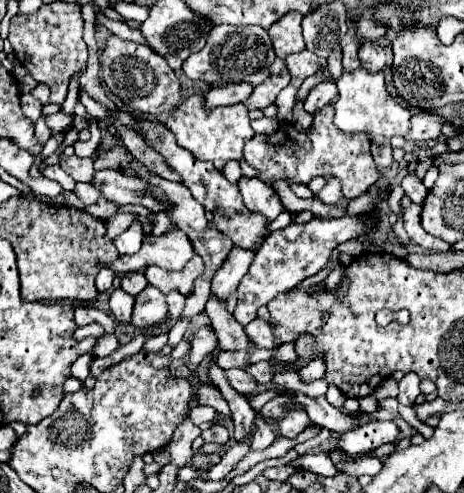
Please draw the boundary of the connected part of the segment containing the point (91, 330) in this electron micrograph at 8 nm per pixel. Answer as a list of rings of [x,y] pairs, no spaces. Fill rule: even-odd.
[[[87,324],[87,326],[81,326],[75,330],[75,338],[81,340],[81,338],[87,338],[87,336],[93,336],[93,338],[101,338],[105,334],[105,330],[99,326],[99,324]]]

